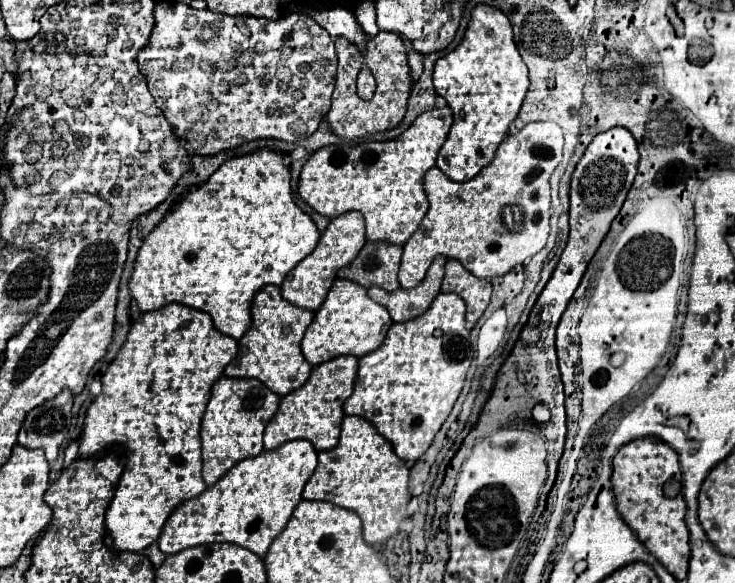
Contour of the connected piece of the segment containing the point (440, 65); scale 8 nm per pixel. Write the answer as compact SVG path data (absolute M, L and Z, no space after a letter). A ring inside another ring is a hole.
M491 5L473 9L463 41L435 63L433 85L453 111L451 131L439 149L437 167L453 181L469 181L487 167L529 89L529 73L511 33L507 15Z

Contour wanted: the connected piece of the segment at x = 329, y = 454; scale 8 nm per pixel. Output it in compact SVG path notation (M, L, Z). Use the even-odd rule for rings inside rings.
M351 415L343 419L337 447L319 453L319 465L307 481L303 497L329 501L355 511L363 521L363 539L369 545L385 543L399 533L399 525L407 517L407 503L411 499L409 469L395 455L393 445L375 431L373 423Z

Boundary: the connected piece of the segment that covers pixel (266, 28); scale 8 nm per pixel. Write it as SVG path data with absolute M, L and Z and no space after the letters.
M159 1L155 5L155 27L149 37L149 45L141 49L141 53L137 55L137 63L139 63L139 71L147 77L149 91L155 97L161 111L165 113L165 119L175 127L177 137L187 141L185 147L189 149L189 153L217 155L225 149L235 149L255 139L281 139L281 141L299 143L301 139L309 137L319 127L321 119L325 117L331 105L331 93L335 87L335 69L337 69L337 53L333 43L335 39L331 39L323 27L319 27L311 17L305 17L303 13L293 13L293 15L279 17L277 21L269 21L269 19L255 19L255 17L229 17L223 13L213 13L209 9L197 11L191 5L177 3L177 1Z

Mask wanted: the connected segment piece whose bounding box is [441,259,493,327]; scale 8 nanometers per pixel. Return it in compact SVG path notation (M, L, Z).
M449 259L445 265L445 277L441 291L453 291L465 299L467 305L467 325L473 327L491 301L493 285L485 279L471 275L457 259Z

